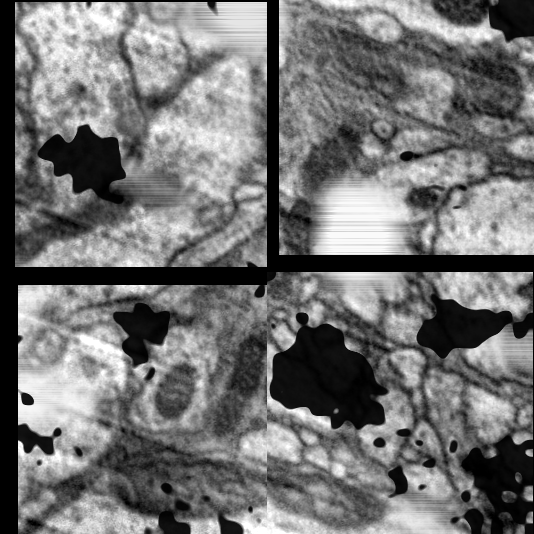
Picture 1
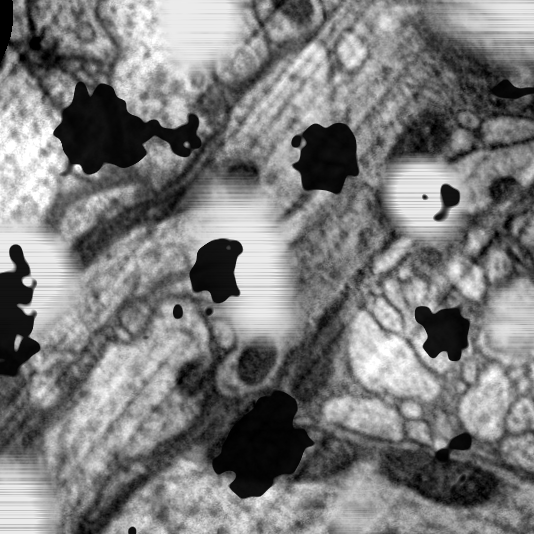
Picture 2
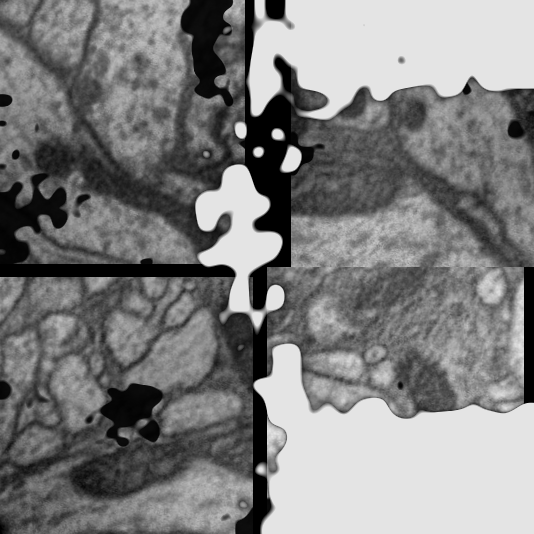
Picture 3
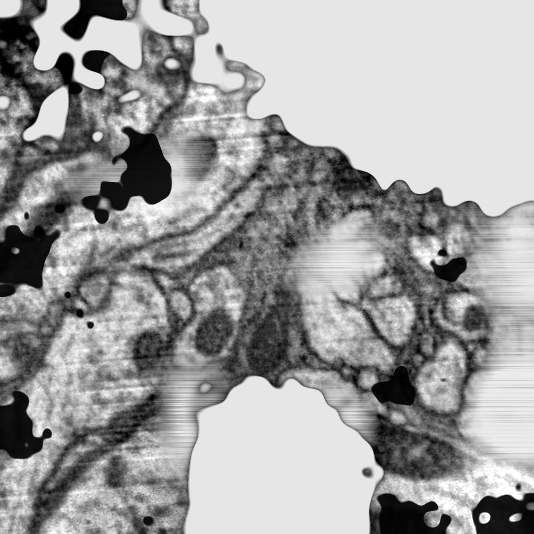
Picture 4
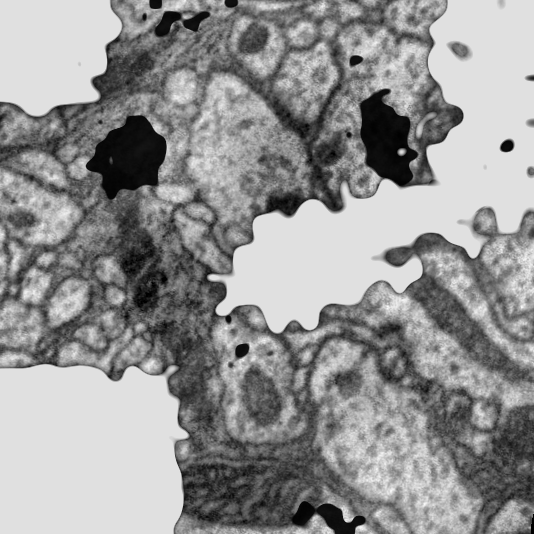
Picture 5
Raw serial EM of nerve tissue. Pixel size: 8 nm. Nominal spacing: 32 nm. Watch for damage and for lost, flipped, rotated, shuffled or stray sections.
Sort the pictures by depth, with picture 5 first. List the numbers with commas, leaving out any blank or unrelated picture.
5, 1, 3, 2, 4

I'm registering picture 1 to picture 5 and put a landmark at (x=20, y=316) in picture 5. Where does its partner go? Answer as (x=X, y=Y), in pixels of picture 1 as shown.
(x=404, y=313)

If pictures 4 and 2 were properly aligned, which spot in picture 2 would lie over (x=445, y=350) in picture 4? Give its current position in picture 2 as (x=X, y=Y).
(x=487, y=378)

